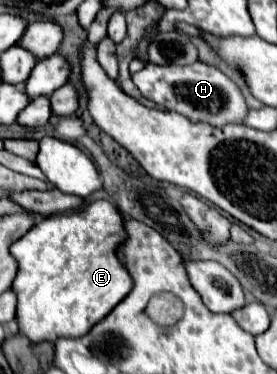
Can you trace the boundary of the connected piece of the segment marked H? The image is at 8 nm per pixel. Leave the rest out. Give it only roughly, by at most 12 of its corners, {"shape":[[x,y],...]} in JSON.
{"shape":[[202,61],[146,63],[146,99],[194,123],[240,125],[240,87]]}

